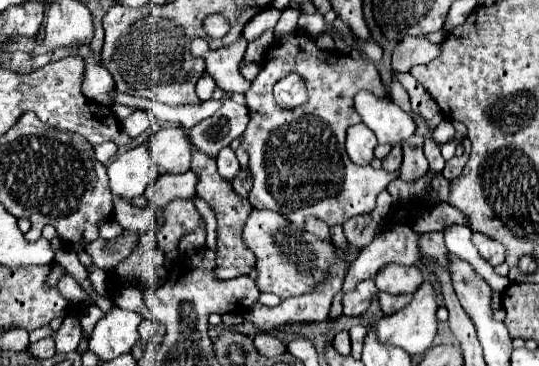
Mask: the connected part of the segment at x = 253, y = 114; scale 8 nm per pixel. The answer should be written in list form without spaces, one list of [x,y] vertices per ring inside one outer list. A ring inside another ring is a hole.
[[[297,29],[297,33],[287,35],[281,43],[271,45],[265,57],[265,63],[259,69],[257,79],[251,83],[251,89],[245,93],[247,109],[249,109],[249,125],[245,133],[241,135],[241,149],[249,153],[249,171],[253,175],[253,187],[249,193],[249,201],[255,209],[271,209],[287,221],[291,221],[297,229],[305,229],[307,217],[315,217],[325,221],[327,225],[337,225],[345,223],[351,217],[357,215],[369,215],[375,209],[375,199],[377,195],[399,175],[397,173],[387,173],[385,169],[375,171],[373,167],[359,167],[353,165],[345,153],[345,133],[351,125],[359,123],[359,115],[351,109],[351,101],[357,91],[367,89],[373,91],[375,95],[383,95],[383,85],[379,79],[379,71],[373,65],[373,61],[359,57],[353,59],[343,53],[325,53],[323,49],[317,47],[311,37]],[[295,71],[299,73],[309,91],[309,101],[307,105],[299,107],[299,113],[287,113],[285,109],[279,109],[275,105],[275,99],[271,95],[271,89],[277,81]]]

